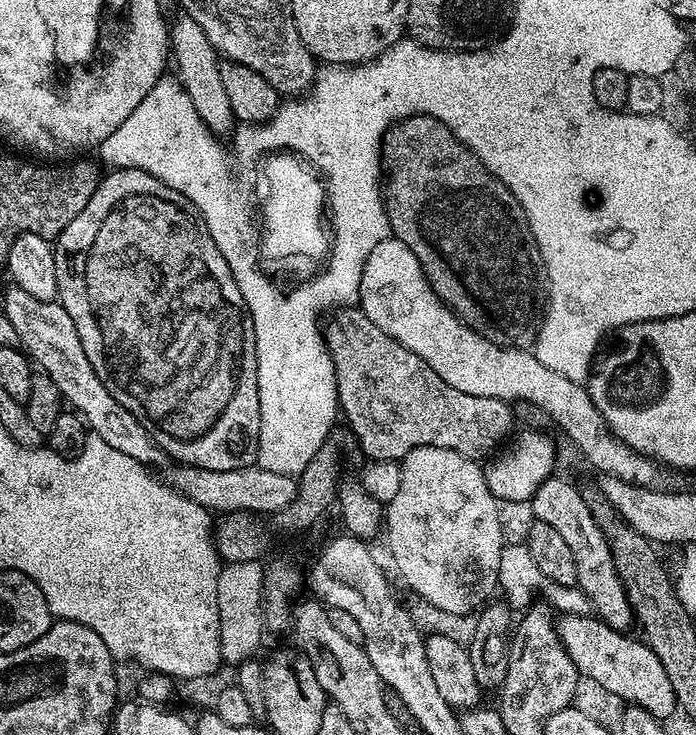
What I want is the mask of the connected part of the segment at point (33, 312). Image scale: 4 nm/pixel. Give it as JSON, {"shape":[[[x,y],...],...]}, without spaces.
{"shape":[[[15,286],[9,289],[4,296],[2,315],[10,318],[10,326],[18,330],[19,347],[31,357],[35,367],[58,386],[67,407],[79,413],[90,431],[98,434],[98,438],[103,438],[109,446],[114,446],[114,450],[145,466],[165,463],[163,450],[156,445],[154,438],[150,438],[146,426],[142,426],[142,422],[138,422],[138,418],[134,418],[134,414],[130,414],[130,410],[106,390],[102,378],[94,374],[94,366],[90,366],[90,358],[86,358],[86,350],[82,350],[82,338],[78,338],[78,330],[74,330],[74,318],[70,318],[56,300],[33,298],[26,294],[26,290]]]}

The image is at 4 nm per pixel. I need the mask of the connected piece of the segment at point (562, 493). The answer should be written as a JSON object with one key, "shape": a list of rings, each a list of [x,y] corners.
{"shape":[[[553,474],[547,480],[543,480],[533,494],[530,507],[535,519],[546,522],[555,532],[562,534],[574,554],[574,566],[578,570],[576,587],[587,598],[591,611],[605,624],[610,625],[616,632],[627,633],[628,627],[633,627],[634,617],[632,607],[626,598],[626,590],[614,570],[614,558],[610,554],[610,546],[598,526],[598,522],[592,517],[592,511],[588,505],[586,496],[583,496],[568,480],[563,480],[559,474]]]}

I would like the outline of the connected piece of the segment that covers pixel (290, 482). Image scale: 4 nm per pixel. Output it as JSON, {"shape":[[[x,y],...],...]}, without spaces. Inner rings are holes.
{"shape":[[[191,466],[177,467],[176,477],[170,480],[171,487],[181,492],[190,502],[198,502],[198,506],[207,508],[209,513],[226,512],[281,512],[290,502],[294,502],[298,480],[295,476],[274,474],[274,470],[266,470],[259,466],[239,468],[238,470],[206,470]]]}

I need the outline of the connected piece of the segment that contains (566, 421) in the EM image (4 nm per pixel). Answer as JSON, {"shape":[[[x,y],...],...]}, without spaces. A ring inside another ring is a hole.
{"shape":[[[399,240],[396,244],[380,244],[380,248],[374,246],[376,252],[370,252],[372,260],[368,263],[368,272],[364,272],[364,282],[360,285],[358,307],[361,312],[382,330],[382,334],[390,334],[394,342],[406,346],[442,382],[454,386],[454,390],[462,390],[462,394],[474,394],[478,398],[498,398],[505,402],[525,400],[534,406],[542,406],[546,414],[550,414],[553,425],[561,428],[570,439],[576,443],[576,448],[600,471],[604,476],[613,476],[619,480],[627,480],[634,484],[652,486],[657,483],[661,469],[657,461],[648,456],[638,454],[633,448],[628,448],[623,442],[613,436],[612,431],[606,426],[602,414],[594,406],[594,402],[588,394],[588,389],[583,383],[576,383],[569,378],[562,378],[562,374],[554,374],[550,366],[542,366],[538,362],[535,351],[522,348],[504,348],[486,339],[482,334],[475,332],[470,326],[466,326],[454,315],[447,306],[434,294],[418,258],[414,258],[414,250],[406,246],[406,242]]]}

